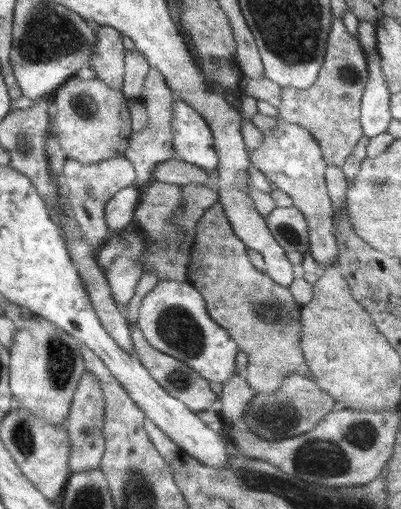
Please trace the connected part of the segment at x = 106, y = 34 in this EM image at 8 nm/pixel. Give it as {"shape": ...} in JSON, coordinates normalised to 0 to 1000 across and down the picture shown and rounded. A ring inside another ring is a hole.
{"shape":[[[242,49],[242,84],[227,106],[227,130],[244,155],[284,177],[302,179],[312,143],[312,90],[297,59]]]}

